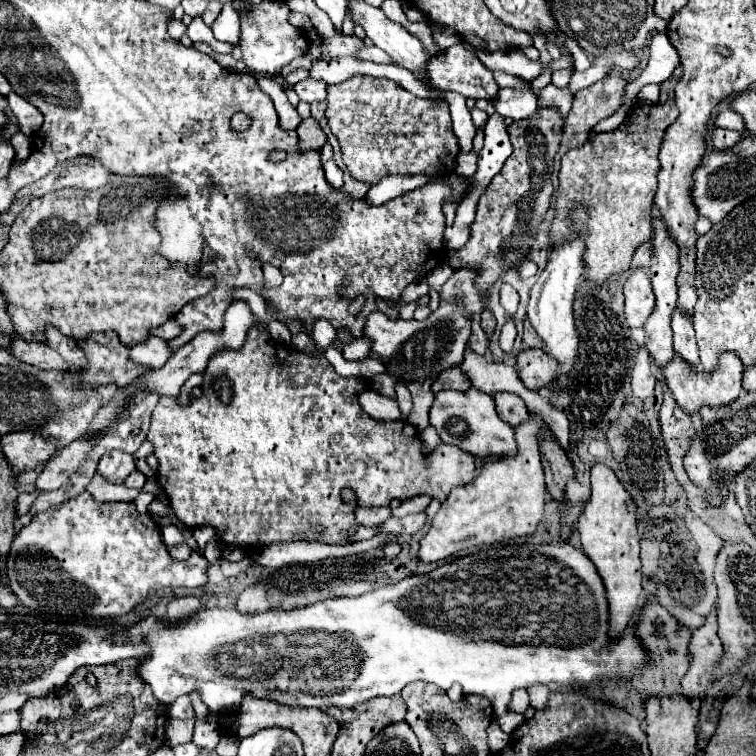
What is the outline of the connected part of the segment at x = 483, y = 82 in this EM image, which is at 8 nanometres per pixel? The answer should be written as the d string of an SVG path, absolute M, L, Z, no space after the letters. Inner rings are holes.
M455 44L451 48L447 48L445 52L431 56L429 58L429 66L425 66L425 78L429 78L429 84L433 88L439 90L451 90L451 92L459 92L465 98L485 98L485 100L493 100L499 92L497 82L493 80L493 74L489 70L485 70L485 66L477 60L475 52L469 52L463 48L463 44Z

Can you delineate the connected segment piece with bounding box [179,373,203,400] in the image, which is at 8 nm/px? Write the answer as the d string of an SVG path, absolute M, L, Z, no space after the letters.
M192 374L188 380L181 388L181 396L179 396L179 400L187 400L187 396L191 394L193 387L200 386L203 382L203 376L201 374Z

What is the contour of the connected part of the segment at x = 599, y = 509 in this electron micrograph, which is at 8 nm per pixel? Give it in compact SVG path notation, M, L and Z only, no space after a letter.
M607 464L591 466L591 498L583 506L583 514L577 520L579 538L585 554L595 564L603 584L607 588L611 628L609 634L621 634L635 610L641 604L641 562L639 562L639 536L637 536L637 504L629 492L621 486L619 478Z

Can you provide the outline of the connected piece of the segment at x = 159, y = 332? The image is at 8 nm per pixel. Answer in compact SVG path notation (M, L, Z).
M173 318L173 320L165 322L161 328L155 328L151 334L159 336L159 338L165 338L165 340L173 340L177 334L181 334L181 324Z

